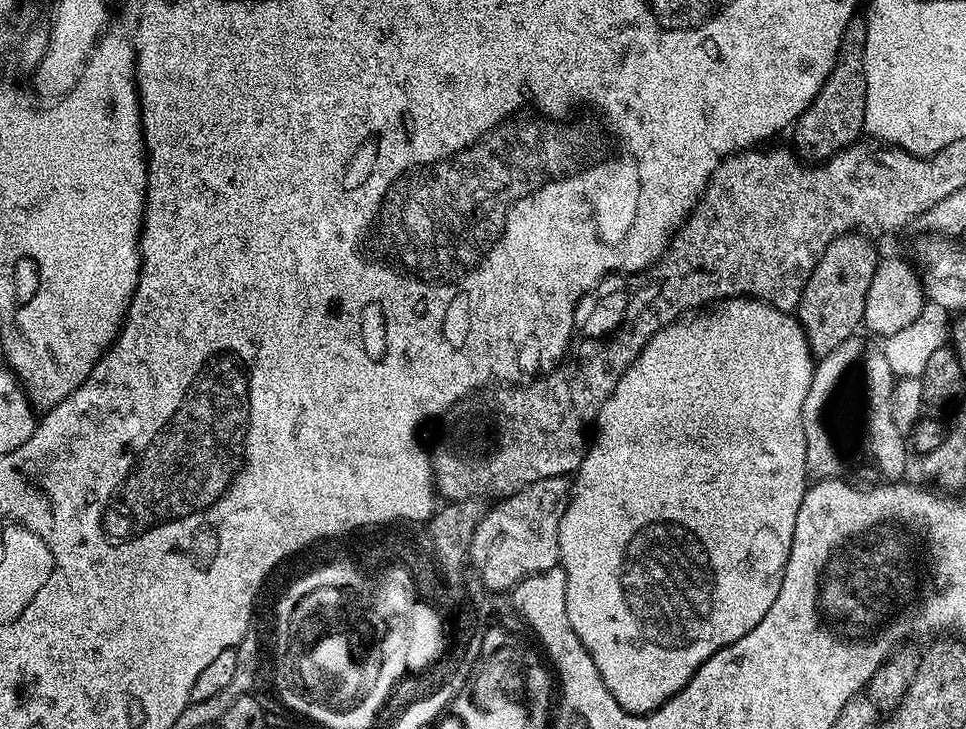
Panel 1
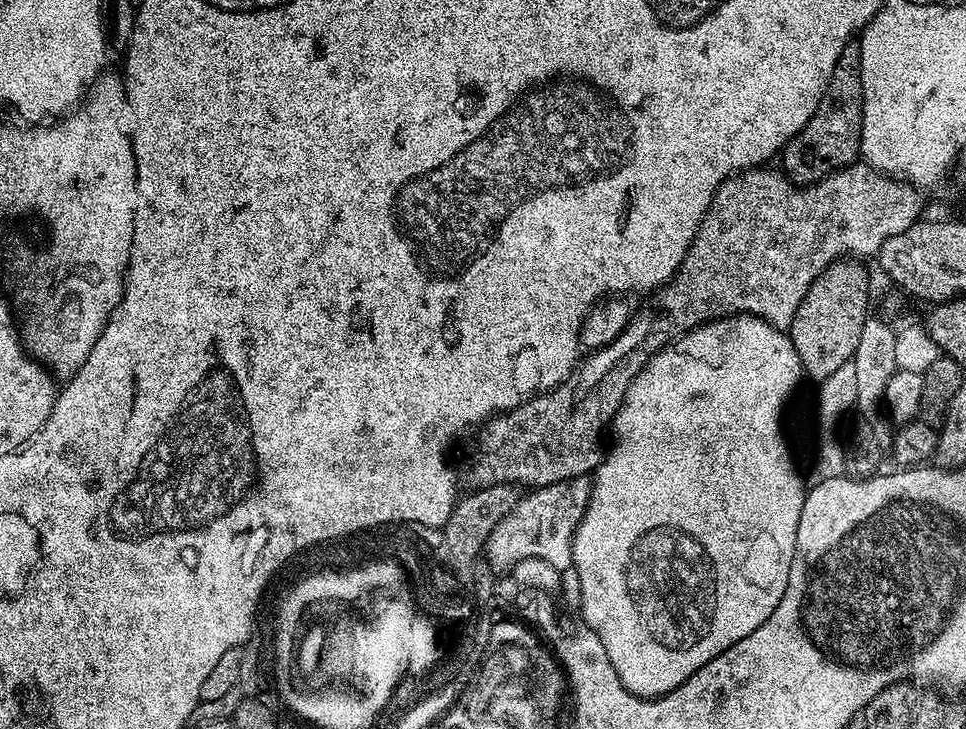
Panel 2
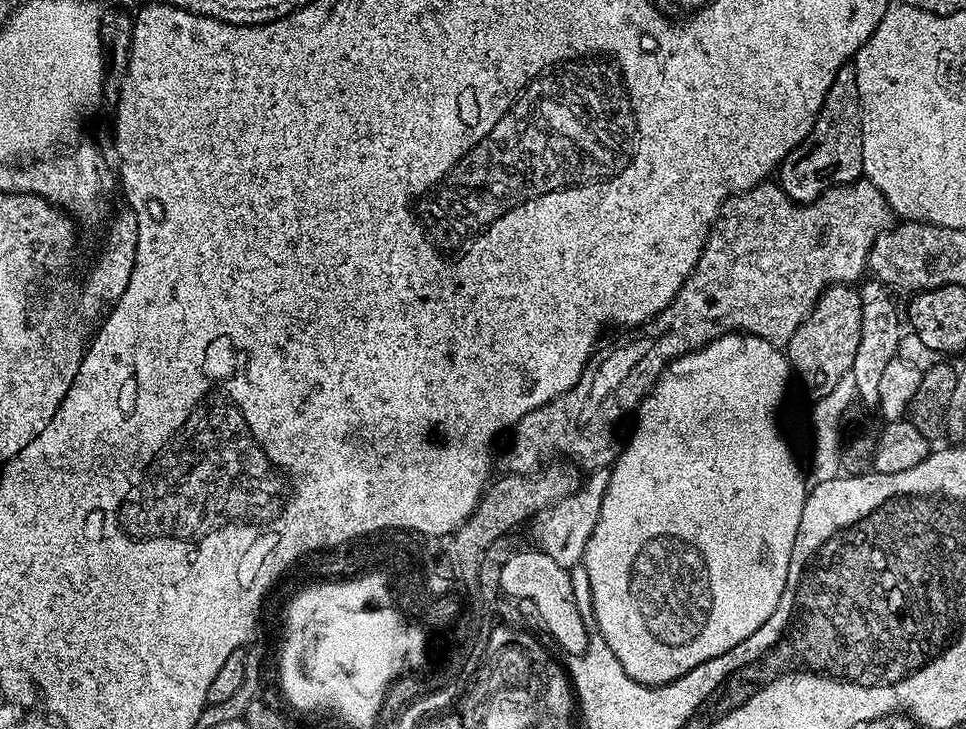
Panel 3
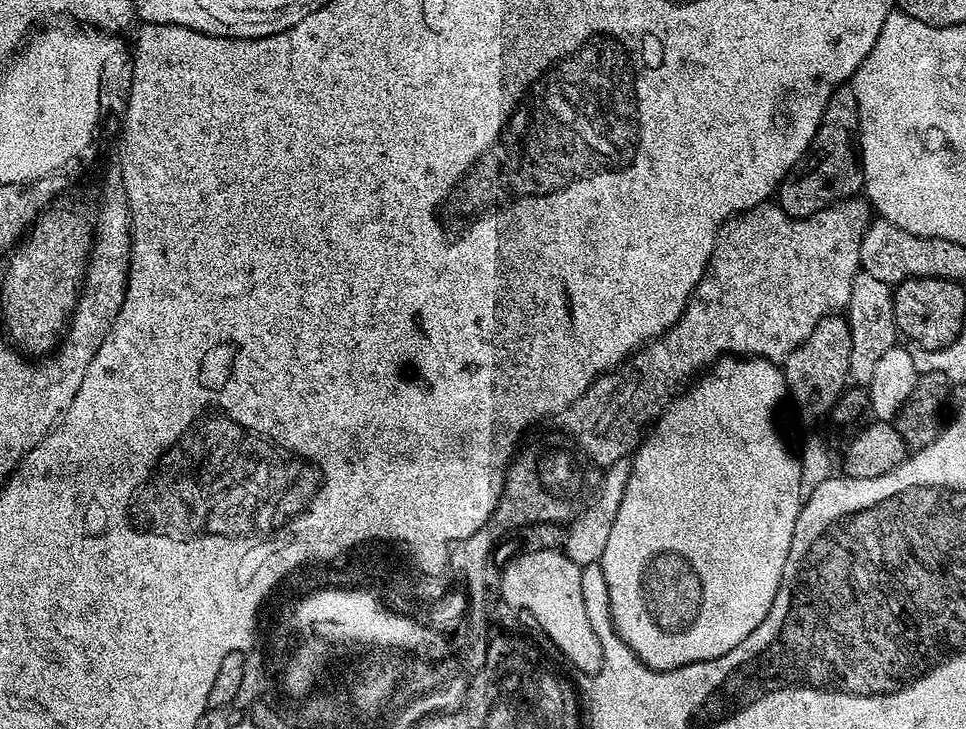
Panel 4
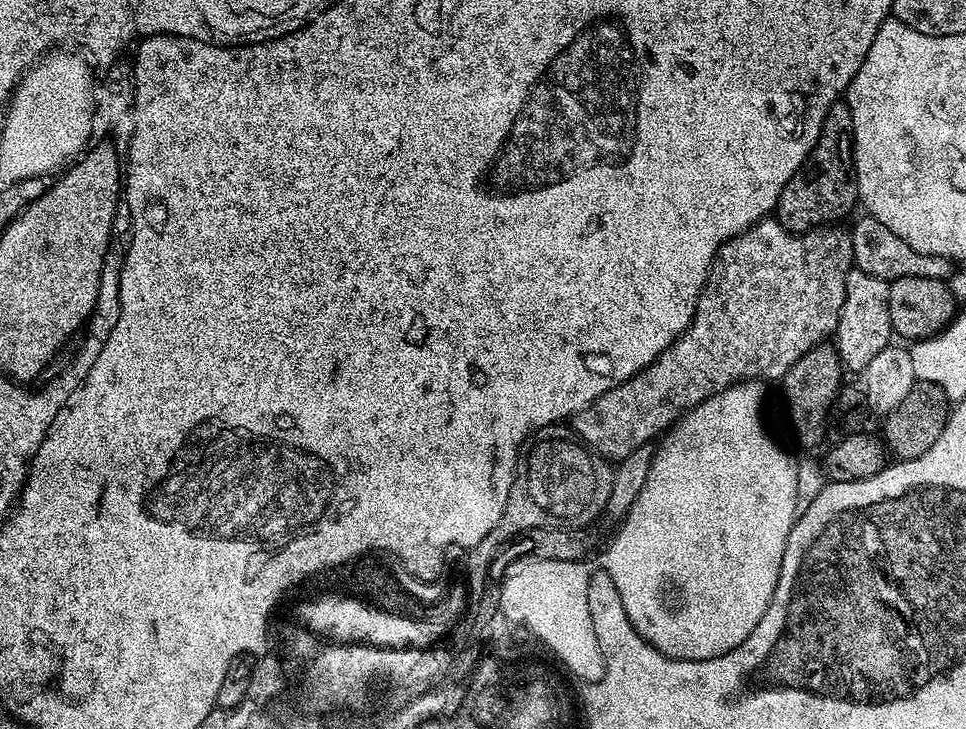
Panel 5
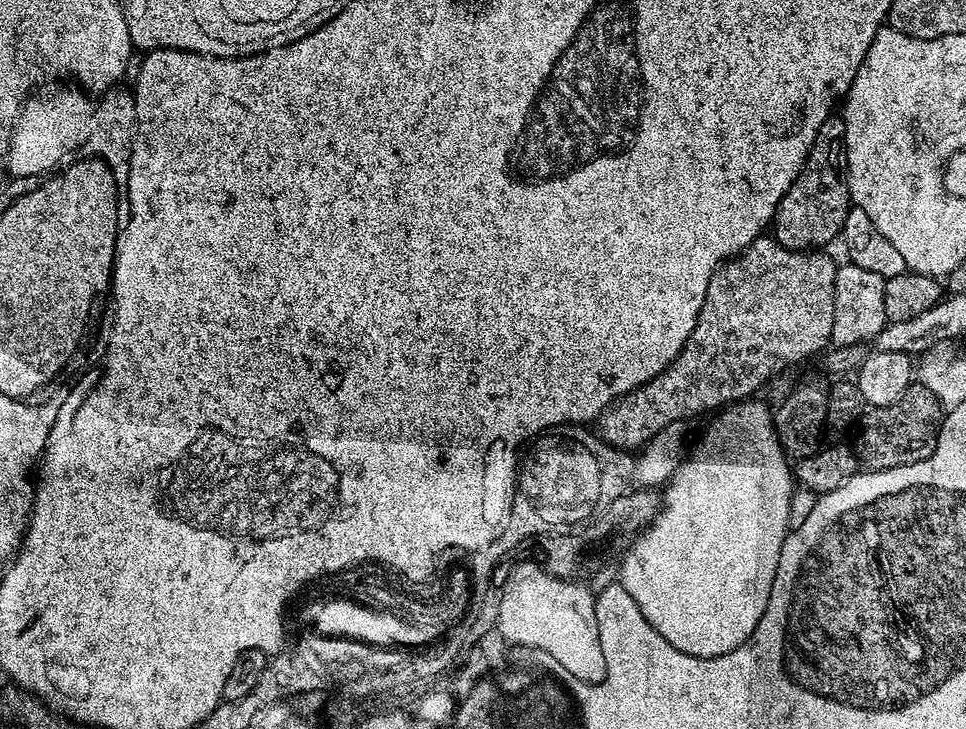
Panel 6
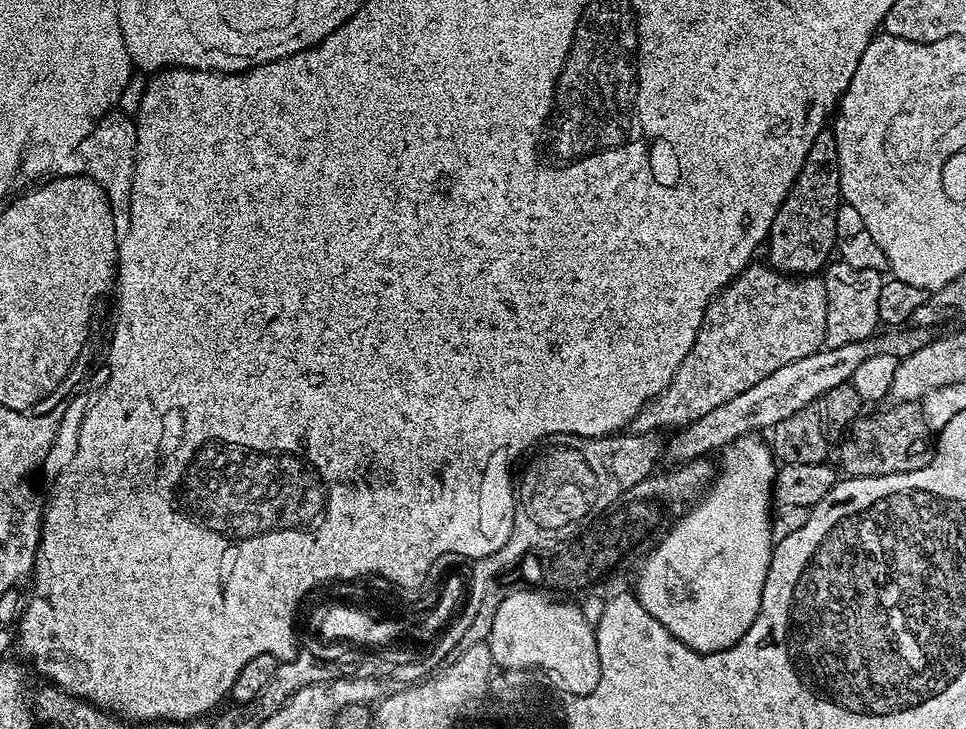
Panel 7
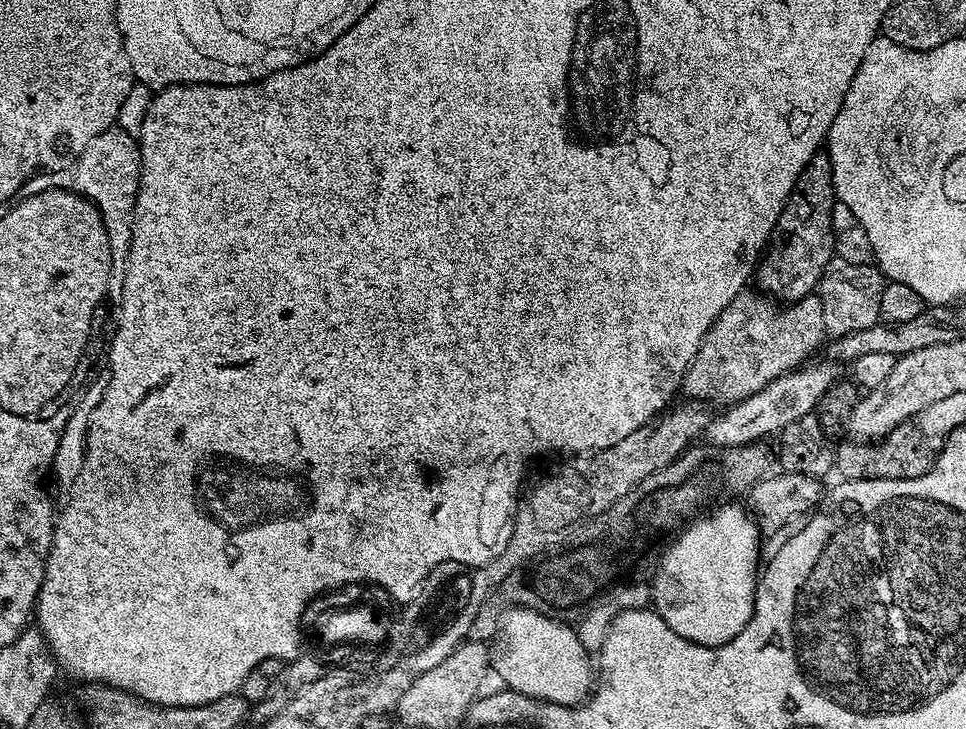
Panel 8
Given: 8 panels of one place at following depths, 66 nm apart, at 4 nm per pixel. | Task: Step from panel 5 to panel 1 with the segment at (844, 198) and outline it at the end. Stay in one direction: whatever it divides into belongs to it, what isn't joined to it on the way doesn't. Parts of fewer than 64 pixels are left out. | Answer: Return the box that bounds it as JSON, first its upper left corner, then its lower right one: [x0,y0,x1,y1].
[790,14,870,166]

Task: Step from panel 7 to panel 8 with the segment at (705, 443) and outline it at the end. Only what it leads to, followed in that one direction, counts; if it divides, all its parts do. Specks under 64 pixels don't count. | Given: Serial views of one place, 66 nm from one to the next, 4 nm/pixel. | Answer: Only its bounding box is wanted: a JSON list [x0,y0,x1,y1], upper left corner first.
[707,363,842,448]

